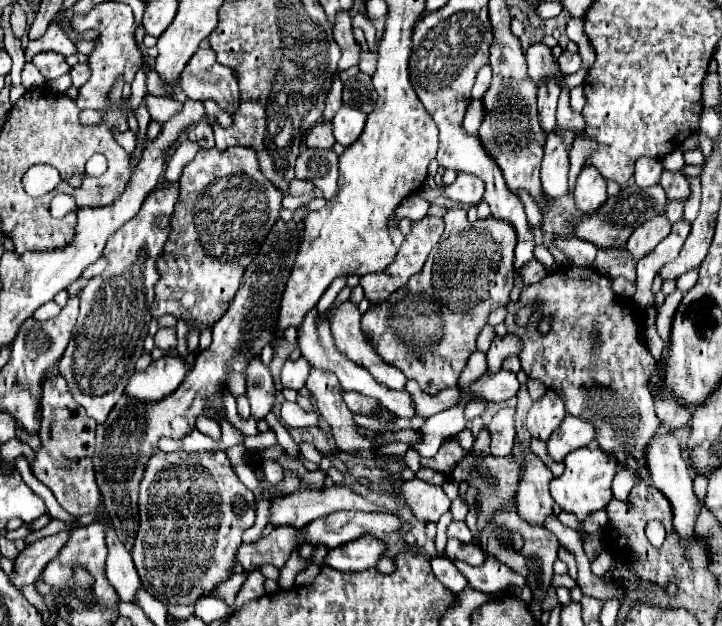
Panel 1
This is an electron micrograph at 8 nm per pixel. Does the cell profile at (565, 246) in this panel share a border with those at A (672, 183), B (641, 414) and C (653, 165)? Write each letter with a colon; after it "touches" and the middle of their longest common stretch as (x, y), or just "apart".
A: apart
B: touches (582, 266)
C: apart

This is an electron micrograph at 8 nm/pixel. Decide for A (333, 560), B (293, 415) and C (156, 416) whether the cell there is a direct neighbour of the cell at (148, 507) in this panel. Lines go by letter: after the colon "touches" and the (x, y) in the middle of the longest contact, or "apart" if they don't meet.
A: apart
B: apart
C: touches (137, 499)

